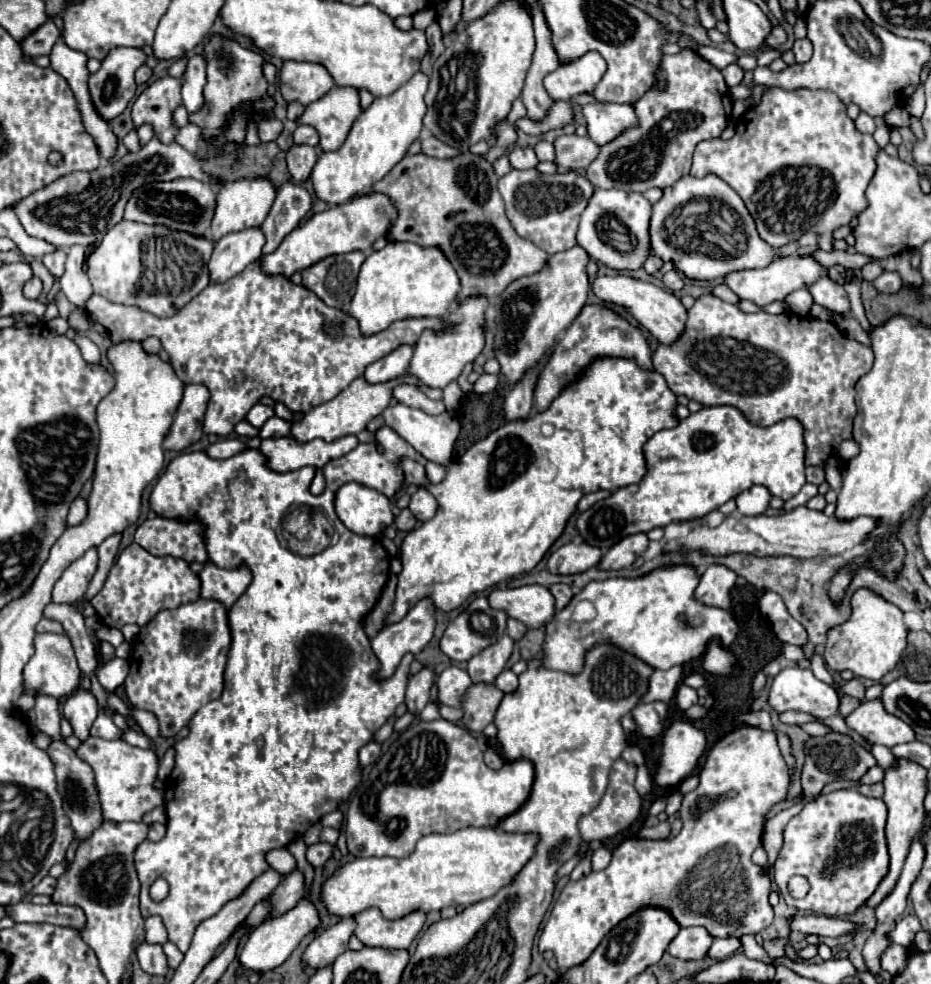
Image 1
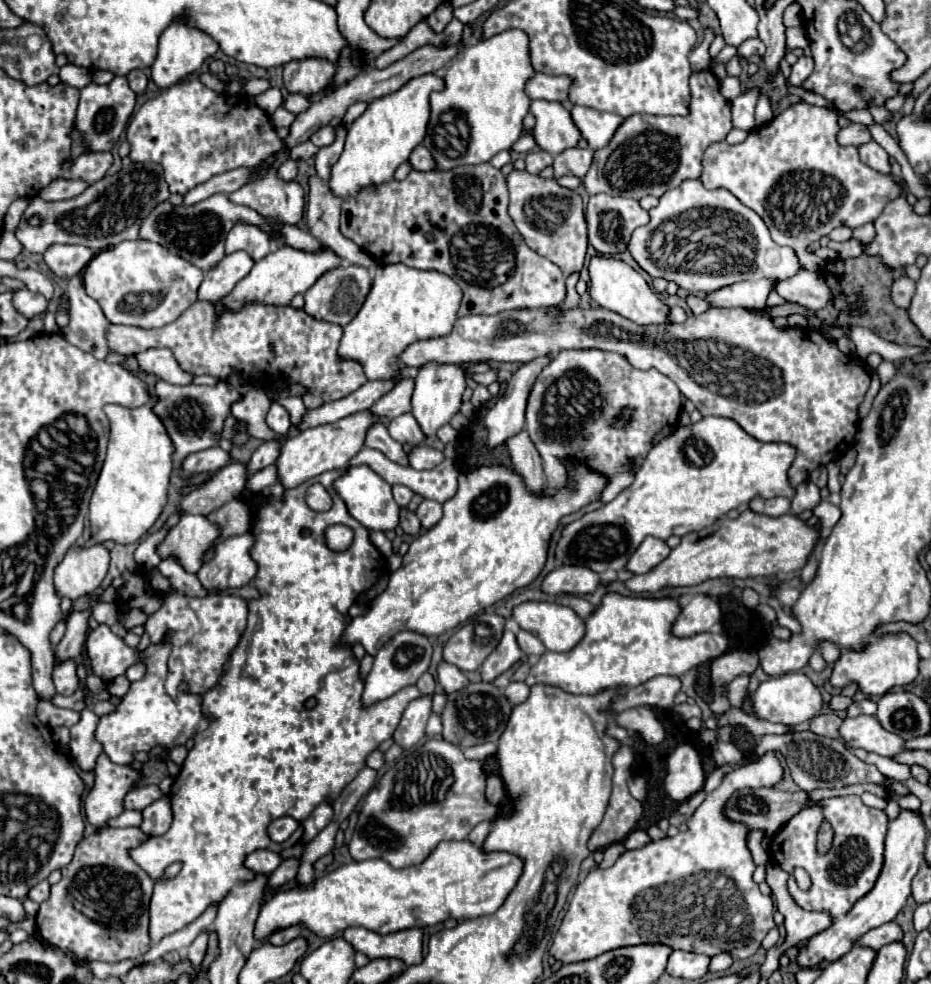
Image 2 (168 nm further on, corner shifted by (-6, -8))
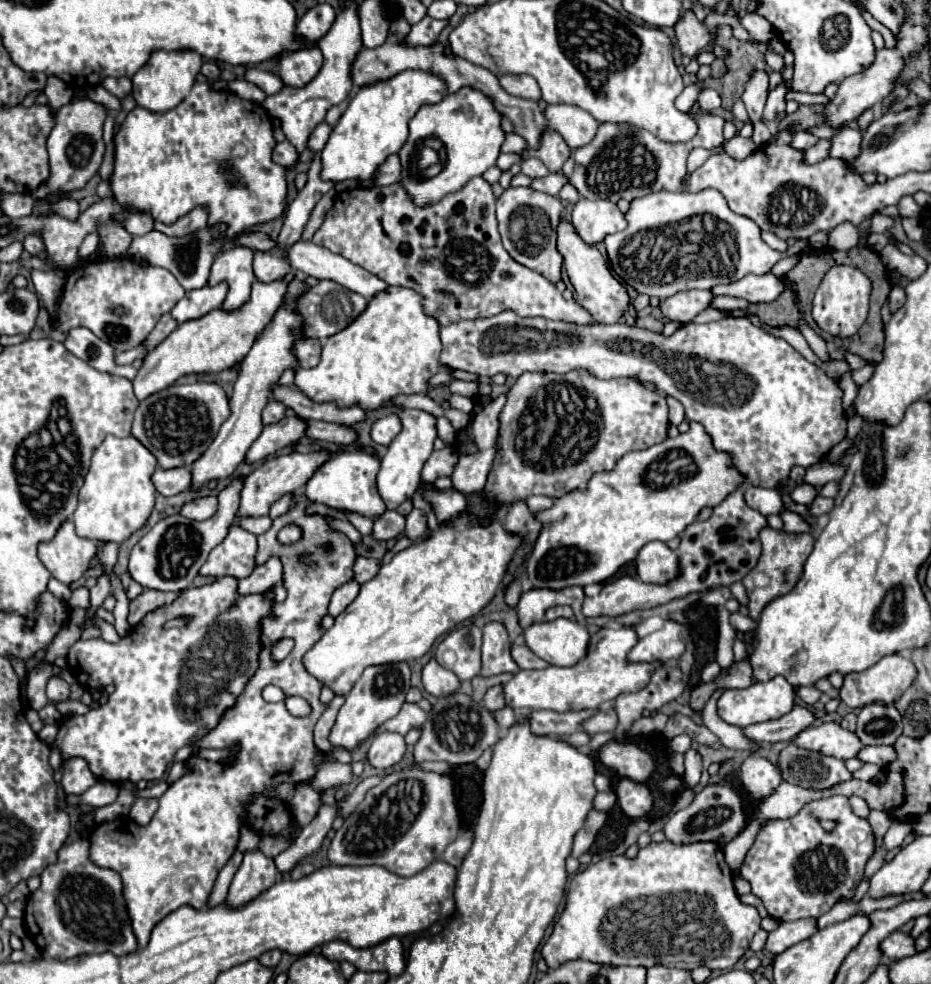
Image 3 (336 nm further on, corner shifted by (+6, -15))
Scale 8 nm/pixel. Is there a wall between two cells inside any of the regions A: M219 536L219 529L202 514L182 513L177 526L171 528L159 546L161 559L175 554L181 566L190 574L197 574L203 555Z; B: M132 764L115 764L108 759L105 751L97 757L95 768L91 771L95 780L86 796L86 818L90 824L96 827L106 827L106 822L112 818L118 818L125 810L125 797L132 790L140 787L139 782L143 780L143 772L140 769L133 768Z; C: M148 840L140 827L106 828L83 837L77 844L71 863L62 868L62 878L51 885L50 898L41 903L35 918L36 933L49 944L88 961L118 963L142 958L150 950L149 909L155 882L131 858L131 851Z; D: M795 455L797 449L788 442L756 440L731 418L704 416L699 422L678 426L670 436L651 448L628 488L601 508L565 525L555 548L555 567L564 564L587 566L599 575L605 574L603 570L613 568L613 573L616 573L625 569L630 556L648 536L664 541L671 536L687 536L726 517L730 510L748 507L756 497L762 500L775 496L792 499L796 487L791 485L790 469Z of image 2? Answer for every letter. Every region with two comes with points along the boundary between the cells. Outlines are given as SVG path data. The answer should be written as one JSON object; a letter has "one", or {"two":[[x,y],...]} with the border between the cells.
{"A":"one","B":"one","C":"one","D":"one"}

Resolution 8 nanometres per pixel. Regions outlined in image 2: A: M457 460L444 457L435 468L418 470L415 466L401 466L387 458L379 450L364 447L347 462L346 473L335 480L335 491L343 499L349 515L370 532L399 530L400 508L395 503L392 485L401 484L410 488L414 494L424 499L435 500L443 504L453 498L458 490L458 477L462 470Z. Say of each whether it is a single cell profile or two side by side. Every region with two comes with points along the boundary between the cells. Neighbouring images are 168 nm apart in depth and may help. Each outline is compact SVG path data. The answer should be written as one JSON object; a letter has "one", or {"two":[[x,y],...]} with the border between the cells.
{"A":{"two":[[347,467],[364,464],[391,485]]}}

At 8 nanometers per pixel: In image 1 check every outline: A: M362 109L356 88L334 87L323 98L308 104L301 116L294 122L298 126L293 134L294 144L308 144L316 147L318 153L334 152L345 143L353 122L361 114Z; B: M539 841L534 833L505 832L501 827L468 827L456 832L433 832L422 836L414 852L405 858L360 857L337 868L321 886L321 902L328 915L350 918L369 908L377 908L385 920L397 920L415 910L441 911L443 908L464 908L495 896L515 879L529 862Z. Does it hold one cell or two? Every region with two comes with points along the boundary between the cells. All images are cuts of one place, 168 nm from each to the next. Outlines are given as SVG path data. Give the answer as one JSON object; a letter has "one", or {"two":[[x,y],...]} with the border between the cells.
{"A":{"two":[[298,125],[308,124],[316,131],[319,138],[316,147]]},"B":"one"}

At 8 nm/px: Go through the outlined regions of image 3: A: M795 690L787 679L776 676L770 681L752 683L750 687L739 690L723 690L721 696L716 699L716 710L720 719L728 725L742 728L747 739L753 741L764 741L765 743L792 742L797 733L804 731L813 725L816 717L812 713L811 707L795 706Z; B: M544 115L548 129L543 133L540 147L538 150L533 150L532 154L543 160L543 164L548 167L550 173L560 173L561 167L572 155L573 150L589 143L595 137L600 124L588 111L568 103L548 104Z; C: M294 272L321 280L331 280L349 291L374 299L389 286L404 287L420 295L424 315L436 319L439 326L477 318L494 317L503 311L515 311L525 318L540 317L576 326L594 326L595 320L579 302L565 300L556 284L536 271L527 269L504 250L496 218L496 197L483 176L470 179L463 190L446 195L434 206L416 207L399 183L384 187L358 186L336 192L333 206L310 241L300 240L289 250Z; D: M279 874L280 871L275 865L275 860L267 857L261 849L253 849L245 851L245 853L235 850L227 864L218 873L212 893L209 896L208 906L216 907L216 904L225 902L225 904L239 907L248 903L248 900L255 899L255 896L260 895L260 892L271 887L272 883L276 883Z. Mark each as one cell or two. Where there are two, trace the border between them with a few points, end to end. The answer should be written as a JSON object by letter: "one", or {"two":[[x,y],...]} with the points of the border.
{"A":{"two":[[794,706],[777,718],[754,722],[742,728]]},"B":{"two":[[548,128],[554,130],[572,150]]},"C":{"two":[[310,240],[359,264],[376,274],[389,285]]},"D":{"two":[[242,853],[242,859],[232,876],[226,899],[223,901]]}}

